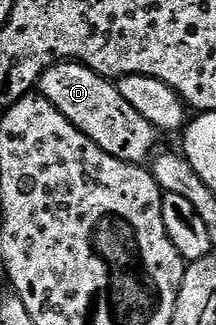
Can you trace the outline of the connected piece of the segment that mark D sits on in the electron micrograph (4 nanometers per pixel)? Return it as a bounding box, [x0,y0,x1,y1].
[38,61,157,165]

